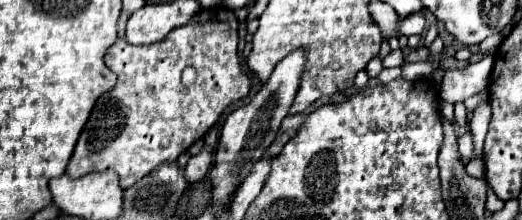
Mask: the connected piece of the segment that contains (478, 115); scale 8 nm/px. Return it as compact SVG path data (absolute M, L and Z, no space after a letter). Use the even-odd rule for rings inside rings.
M483 101L473 111L473 117L469 121L469 129L473 133L473 143L475 143L475 157L483 155L483 139L485 139L485 133L487 133L489 119L491 119L491 107L487 105L487 101Z

